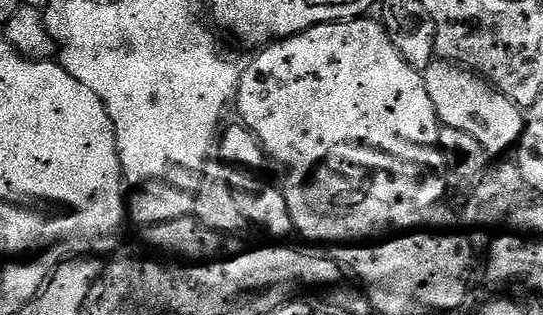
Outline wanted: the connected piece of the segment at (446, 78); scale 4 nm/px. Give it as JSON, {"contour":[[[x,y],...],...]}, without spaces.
{"contour":[[[444,59],[431,61],[422,77],[438,120],[444,126],[467,131],[482,143],[483,149],[491,157],[497,157],[508,150],[510,152],[520,142],[527,120],[524,110],[489,85],[483,77],[462,71],[460,66]]]}

